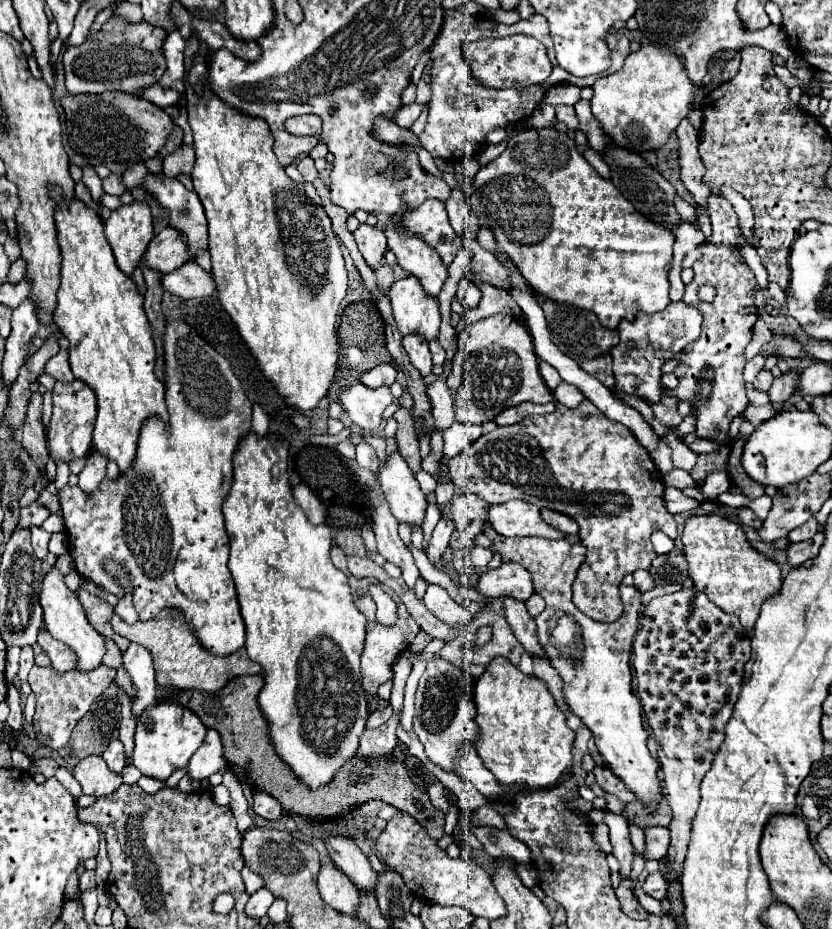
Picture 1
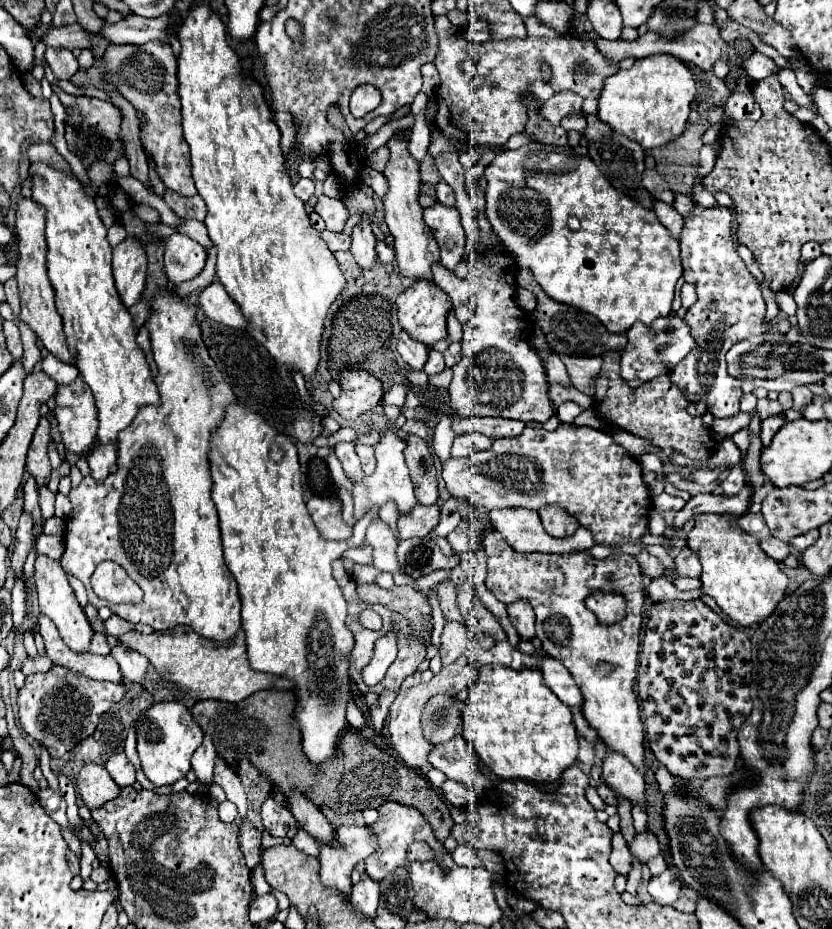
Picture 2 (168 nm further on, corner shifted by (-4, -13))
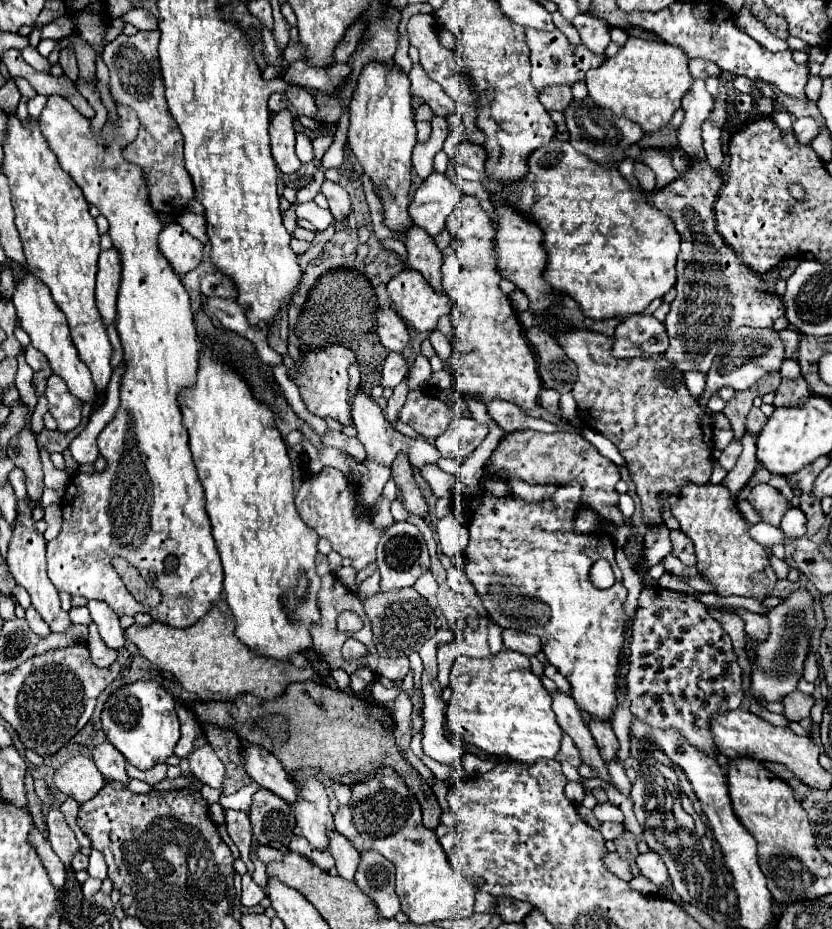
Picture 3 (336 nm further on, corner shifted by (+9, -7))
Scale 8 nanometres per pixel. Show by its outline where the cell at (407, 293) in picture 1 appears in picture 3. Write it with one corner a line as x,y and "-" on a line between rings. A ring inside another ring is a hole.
405,268
387,284
395,312
413,330
435,330
437,320
451,312
447,294
437,294
419,272

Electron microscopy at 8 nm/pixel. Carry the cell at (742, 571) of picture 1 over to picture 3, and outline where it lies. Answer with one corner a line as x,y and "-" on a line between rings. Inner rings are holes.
689,484
681,490
679,504
673,506
671,512
673,512
675,520
681,524
681,532
685,536
689,536
695,544
695,556
697,556
695,568
699,570
701,578
715,588
717,596
747,596
747,598
755,598
759,602
763,602
767,596
771,596
777,576
775,576
773,568
769,566
767,548
757,544
749,536
747,522
737,508
737,500
729,494
729,490
725,486
721,486
721,484
705,484
705,486

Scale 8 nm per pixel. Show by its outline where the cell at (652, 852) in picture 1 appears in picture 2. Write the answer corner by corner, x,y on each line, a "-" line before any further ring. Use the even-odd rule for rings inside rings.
646,830
646,832
636,832
634,840
628,842
628,848
630,848
630,852
632,852
636,858
640,858
642,862
648,862
650,858
662,854
656,836
654,836
650,830

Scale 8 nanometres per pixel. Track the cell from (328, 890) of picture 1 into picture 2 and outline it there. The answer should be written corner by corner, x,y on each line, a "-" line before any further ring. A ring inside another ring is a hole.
338,826
336,838
340,838
340,846
322,846
320,848
320,880
328,888
340,890
344,896
350,896
352,892
352,882
350,874
358,862
362,862
366,856
370,856
376,850
376,838
370,834
368,828
358,828
358,826

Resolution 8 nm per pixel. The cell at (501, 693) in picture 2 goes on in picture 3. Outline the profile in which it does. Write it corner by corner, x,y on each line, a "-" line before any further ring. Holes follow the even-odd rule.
499,652
497,656
487,658
469,658
461,656
455,660
449,675
449,687
452,691
447,702
446,726
453,734
461,736
467,744
477,746
485,754
501,756
505,754
511,760
523,764
535,764
539,758
555,758
561,746
561,728
551,712
551,696
541,684
539,676
533,674
529,658
519,652

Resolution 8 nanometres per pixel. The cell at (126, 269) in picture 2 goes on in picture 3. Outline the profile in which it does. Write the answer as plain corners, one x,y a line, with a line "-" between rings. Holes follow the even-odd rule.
115,248
99,254
97,272
97,308
105,324
111,324
117,316
117,292
121,282
121,254

